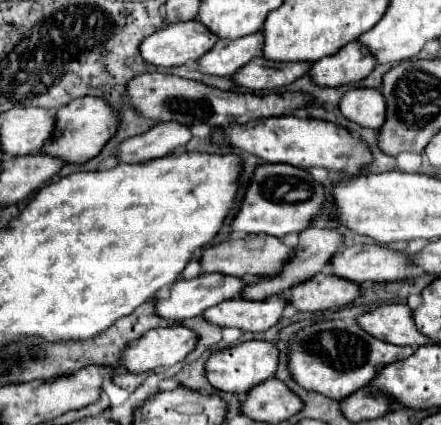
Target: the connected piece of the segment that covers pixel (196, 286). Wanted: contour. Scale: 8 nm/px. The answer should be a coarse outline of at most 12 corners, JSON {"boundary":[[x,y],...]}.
{"boundary":[[202,274],[172,284],[154,312],[168,322],[238,296],[244,280]]}

